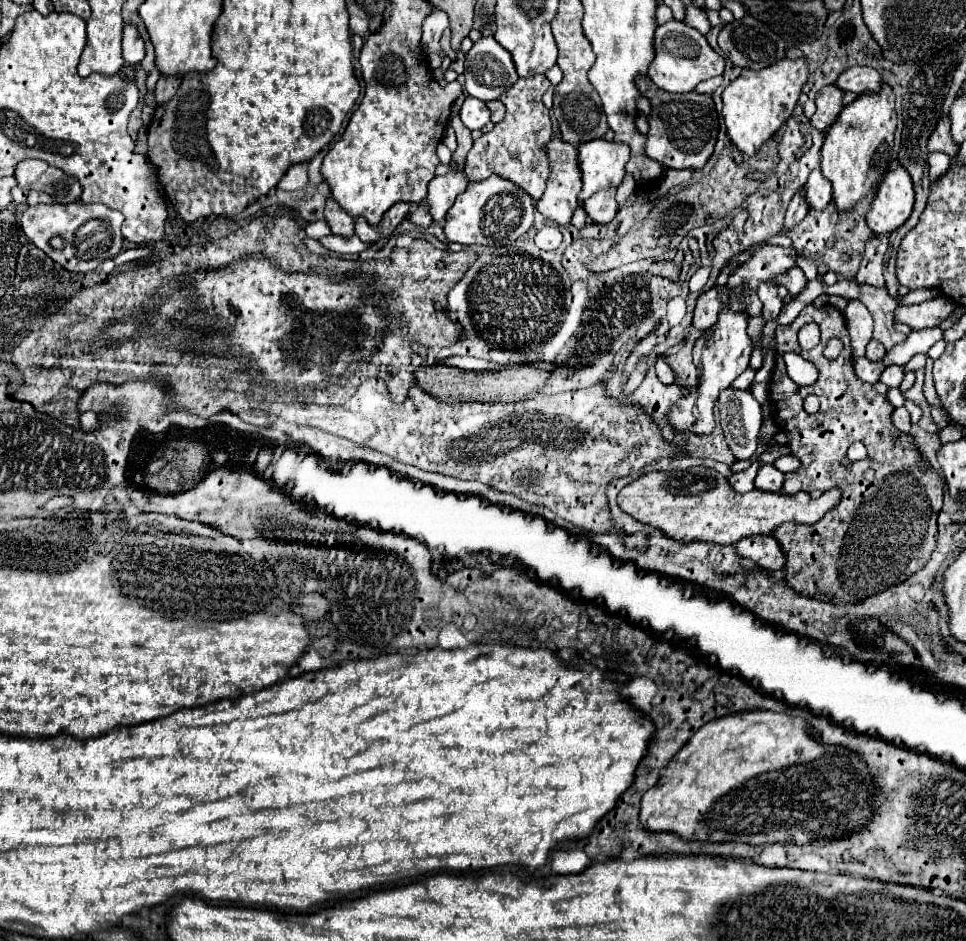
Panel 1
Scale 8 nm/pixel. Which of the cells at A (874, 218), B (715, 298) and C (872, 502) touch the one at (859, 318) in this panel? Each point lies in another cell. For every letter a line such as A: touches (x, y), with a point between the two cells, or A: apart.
A: apart
B: apart
C: touches (848, 335)

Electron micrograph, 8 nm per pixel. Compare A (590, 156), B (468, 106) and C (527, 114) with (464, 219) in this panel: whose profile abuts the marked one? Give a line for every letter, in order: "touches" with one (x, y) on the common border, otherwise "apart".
A: apart
B: apart
C: touches (507, 180)

